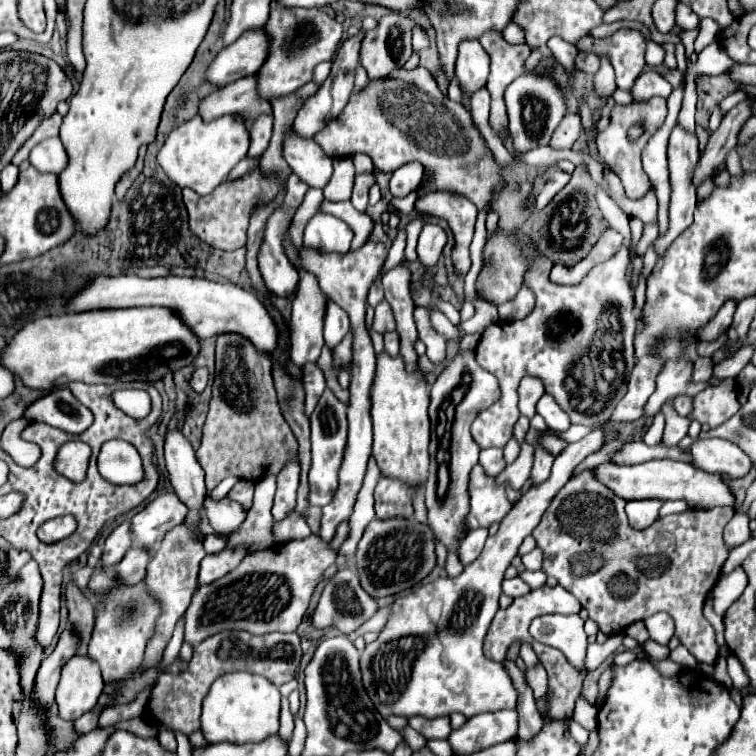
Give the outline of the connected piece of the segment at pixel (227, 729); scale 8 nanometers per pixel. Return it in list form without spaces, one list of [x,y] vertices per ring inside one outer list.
[[[229,672],[219,676],[203,700],[201,730],[211,744],[217,742],[261,742],[279,730],[279,690],[263,676],[251,672]]]

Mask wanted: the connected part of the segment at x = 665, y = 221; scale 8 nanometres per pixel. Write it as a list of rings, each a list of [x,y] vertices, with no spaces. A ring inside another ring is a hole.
[[[681,84],[667,98],[667,102],[669,102],[667,120],[659,128],[659,132],[653,134],[653,138],[647,142],[647,146],[643,150],[643,170],[651,178],[658,200],[659,237],[667,232],[667,226],[669,226],[671,184],[669,184],[669,168],[667,168],[667,138],[669,138],[671,128],[677,124],[677,114],[681,110],[681,102],[683,102],[683,88],[685,86]]]

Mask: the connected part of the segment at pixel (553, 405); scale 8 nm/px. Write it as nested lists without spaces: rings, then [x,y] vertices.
[[[551,394],[541,396],[541,400],[537,402],[537,414],[543,416],[543,420],[547,422],[547,428],[553,432],[565,432],[571,426],[569,416],[561,410],[561,406],[555,402]]]

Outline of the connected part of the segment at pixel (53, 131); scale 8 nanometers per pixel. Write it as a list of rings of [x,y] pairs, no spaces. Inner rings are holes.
[[[55,112],[51,118],[47,118],[47,120],[43,120],[41,124],[39,124],[39,128],[37,128],[37,132],[21,146],[21,150],[15,154],[15,158],[13,158],[13,164],[21,164],[23,160],[27,160],[29,158],[29,152],[39,144],[39,142],[43,142],[45,138],[51,138],[51,136],[57,136],[59,134],[59,126],[61,126],[61,116]]]

